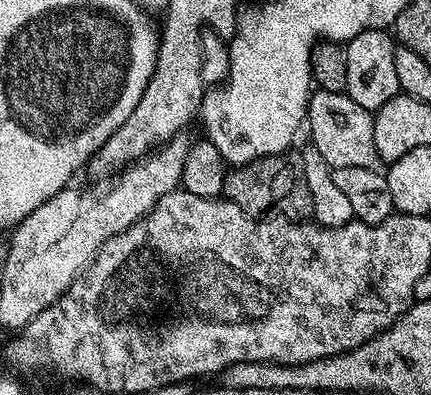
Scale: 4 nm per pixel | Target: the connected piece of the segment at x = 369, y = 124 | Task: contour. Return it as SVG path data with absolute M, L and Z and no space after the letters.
M313 90L308 97L306 131L312 134L310 145L322 153L328 167L338 169L377 169L381 166L378 149L374 149L373 112L362 109L347 93Z

